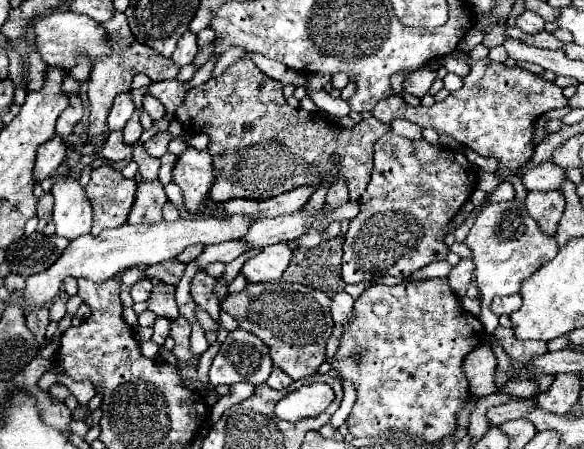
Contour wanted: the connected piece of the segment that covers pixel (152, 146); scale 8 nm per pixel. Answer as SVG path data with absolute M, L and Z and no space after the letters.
M159 132L155 134L151 140L145 142L145 150L155 156L155 158L161 158L165 152L167 152L167 144L171 142L171 134L169 132Z

